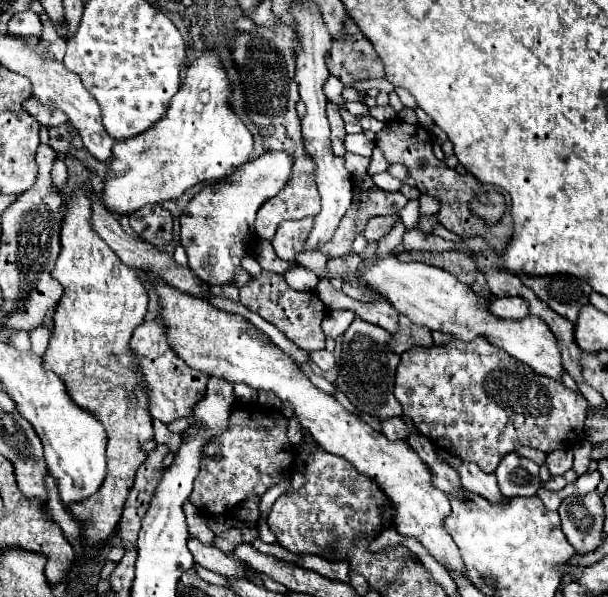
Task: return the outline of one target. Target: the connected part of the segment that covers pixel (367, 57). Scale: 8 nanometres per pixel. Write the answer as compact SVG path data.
M349 21L343 33L345 35L341 35L339 39L333 39L333 47L327 55L327 67L331 75L339 77L345 87L349 87L351 81L357 79L383 77L385 67L361 29L353 21Z

